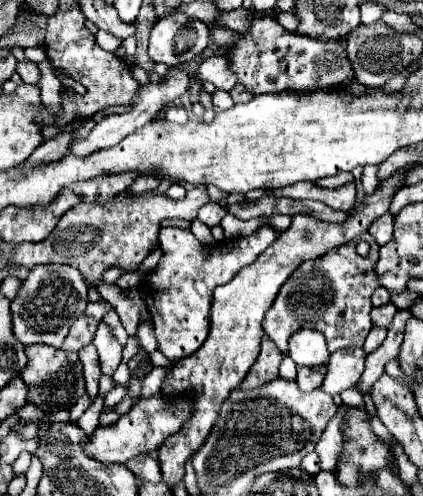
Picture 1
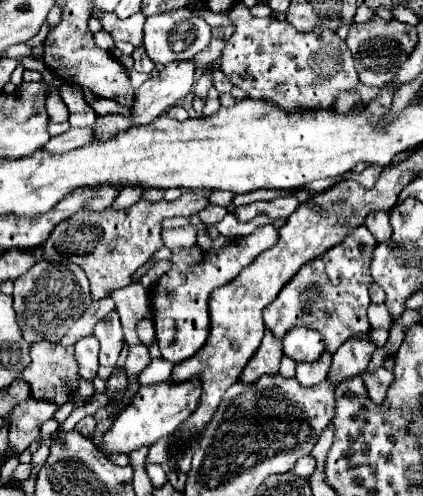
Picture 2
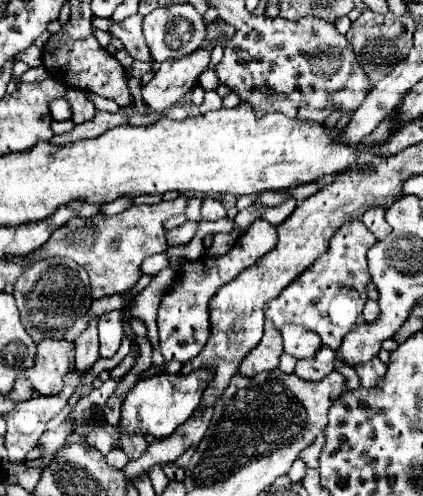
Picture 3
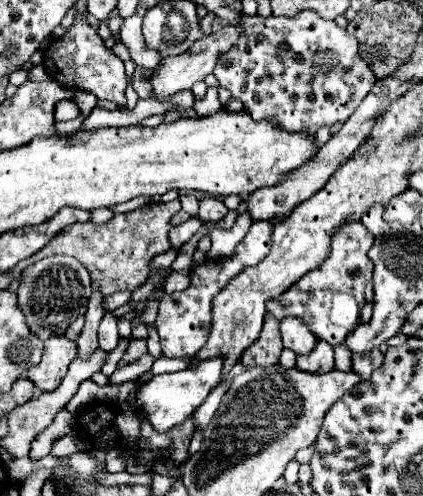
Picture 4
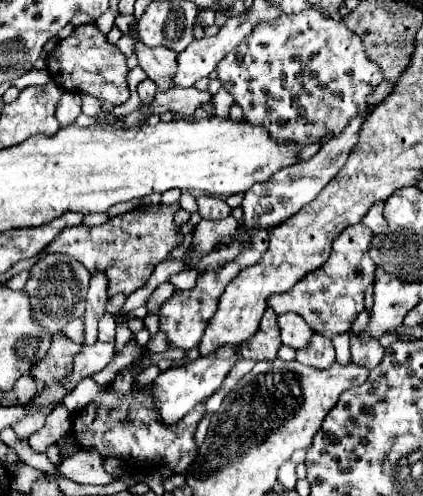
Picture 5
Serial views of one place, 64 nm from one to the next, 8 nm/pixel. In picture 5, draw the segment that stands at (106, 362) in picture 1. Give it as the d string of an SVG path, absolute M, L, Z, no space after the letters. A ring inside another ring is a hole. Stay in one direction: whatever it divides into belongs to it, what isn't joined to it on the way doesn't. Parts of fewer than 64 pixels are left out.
M104 314L98 324L98 340L100 342L114 342L114 336L116 336L116 322L114 322L112 314Z

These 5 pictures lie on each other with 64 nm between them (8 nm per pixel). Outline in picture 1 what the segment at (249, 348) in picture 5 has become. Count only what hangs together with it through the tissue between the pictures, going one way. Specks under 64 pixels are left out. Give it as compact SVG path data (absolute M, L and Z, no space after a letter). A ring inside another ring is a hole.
M264 336L260 356L258 356L256 364L252 366L252 370L248 372L248 376L244 378L240 388L252 390L252 388L260 388L260 386L276 380L280 362L282 362L282 352L276 348L276 344L268 336Z

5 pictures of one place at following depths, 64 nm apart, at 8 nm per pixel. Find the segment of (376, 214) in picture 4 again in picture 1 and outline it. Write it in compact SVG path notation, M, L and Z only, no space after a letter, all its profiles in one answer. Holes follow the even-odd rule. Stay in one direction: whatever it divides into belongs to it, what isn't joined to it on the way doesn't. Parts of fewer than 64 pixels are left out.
M384 214L370 226L368 232L378 244L386 244L388 240L392 240L392 224L394 224L394 218L390 214Z

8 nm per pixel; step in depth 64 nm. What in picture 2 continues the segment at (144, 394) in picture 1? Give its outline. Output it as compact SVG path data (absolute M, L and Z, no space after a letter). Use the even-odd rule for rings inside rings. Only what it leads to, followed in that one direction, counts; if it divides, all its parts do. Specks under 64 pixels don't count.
M158 358L158 360L152 360L152 364L142 370L140 374L140 384L142 386L154 386L154 384L162 384L162 382L168 382L170 380L170 372L172 372L174 364L164 360L164 358Z

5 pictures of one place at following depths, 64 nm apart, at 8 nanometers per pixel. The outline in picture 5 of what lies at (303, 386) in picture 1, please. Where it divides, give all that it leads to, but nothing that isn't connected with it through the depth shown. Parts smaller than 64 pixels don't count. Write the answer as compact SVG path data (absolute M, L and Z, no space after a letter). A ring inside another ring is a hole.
M314 334L312 344L306 350L296 352L296 360L300 364L324 370L334 362L334 346L332 346L332 342L328 338L320 336L320 334Z

